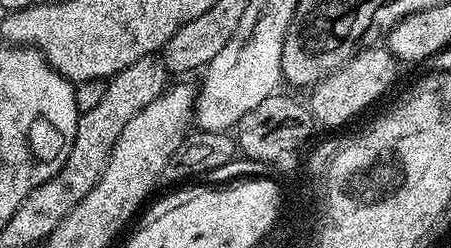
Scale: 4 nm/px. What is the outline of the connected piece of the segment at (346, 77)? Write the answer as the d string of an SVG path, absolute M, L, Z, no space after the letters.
M368 46L357 51L351 60L347 60L337 72L331 72L326 78L313 84L310 89L312 97L306 100L317 125L325 124L332 130L340 130L347 120L352 120L363 108L368 108L396 80L398 61L387 47Z

